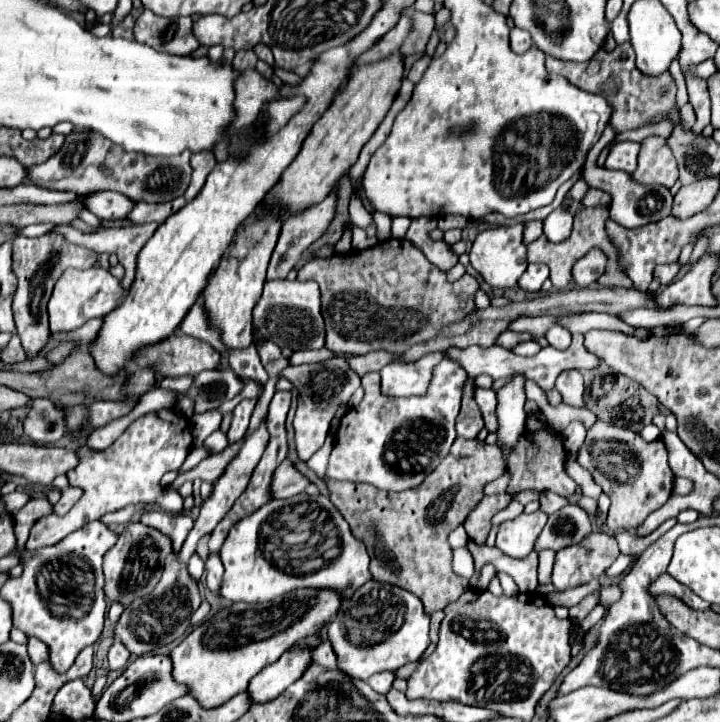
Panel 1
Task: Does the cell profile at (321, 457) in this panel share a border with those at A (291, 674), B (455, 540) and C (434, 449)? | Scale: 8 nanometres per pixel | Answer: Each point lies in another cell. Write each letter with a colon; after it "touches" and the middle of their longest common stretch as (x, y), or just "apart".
A: apart
B: apart
C: touches (332, 448)

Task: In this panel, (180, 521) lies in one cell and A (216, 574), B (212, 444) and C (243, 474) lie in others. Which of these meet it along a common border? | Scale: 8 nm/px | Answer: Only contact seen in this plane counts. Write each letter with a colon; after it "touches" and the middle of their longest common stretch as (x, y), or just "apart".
A: apart
B: apart
C: touches (186, 538)

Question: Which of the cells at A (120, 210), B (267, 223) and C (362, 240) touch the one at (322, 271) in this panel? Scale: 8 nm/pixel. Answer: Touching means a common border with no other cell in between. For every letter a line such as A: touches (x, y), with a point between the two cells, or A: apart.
A: apart
B: apart
C: touches (367, 247)

